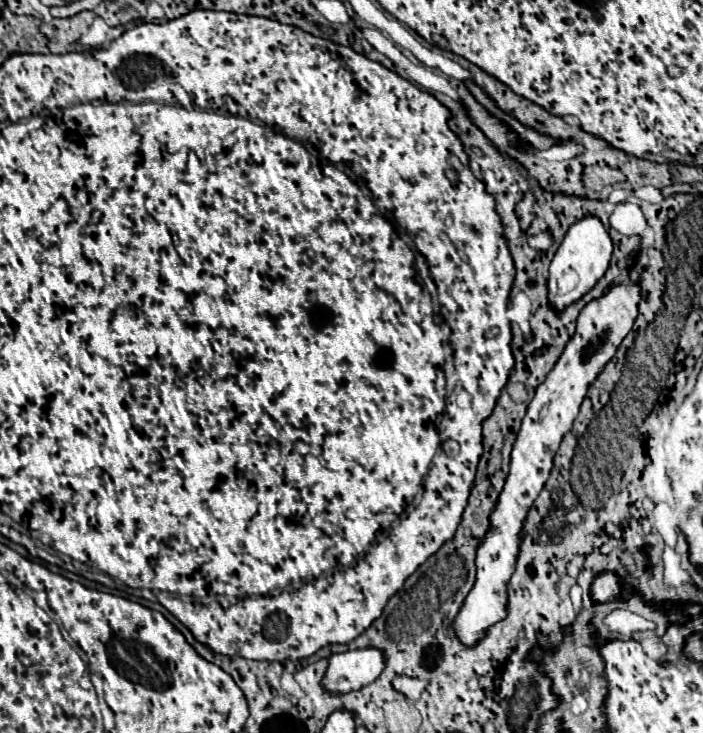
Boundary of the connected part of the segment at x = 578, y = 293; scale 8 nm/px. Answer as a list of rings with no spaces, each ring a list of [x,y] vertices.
[[[586,215],[584,219],[576,221],[562,245],[558,247],[552,263],[550,263],[550,277],[548,277],[548,289],[550,289],[550,303],[556,309],[564,309],[566,305],[580,299],[584,293],[588,293],[596,281],[606,273],[608,263],[612,255],[612,239],[604,227],[604,223],[596,215]]]

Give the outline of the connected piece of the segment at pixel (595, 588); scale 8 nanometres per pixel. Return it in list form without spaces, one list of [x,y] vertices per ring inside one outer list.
[[[600,573],[592,583],[592,599],[598,603],[606,603],[616,599],[622,593],[618,585],[618,577],[614,573]]]

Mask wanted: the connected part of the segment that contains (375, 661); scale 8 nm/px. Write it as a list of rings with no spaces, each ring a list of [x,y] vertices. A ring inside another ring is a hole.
[[[364,647],[344,651],[330,657],[324,677],[324,687],[334,693],[346,693],[370,685],[386,667],[384,651],[378,647]]]

